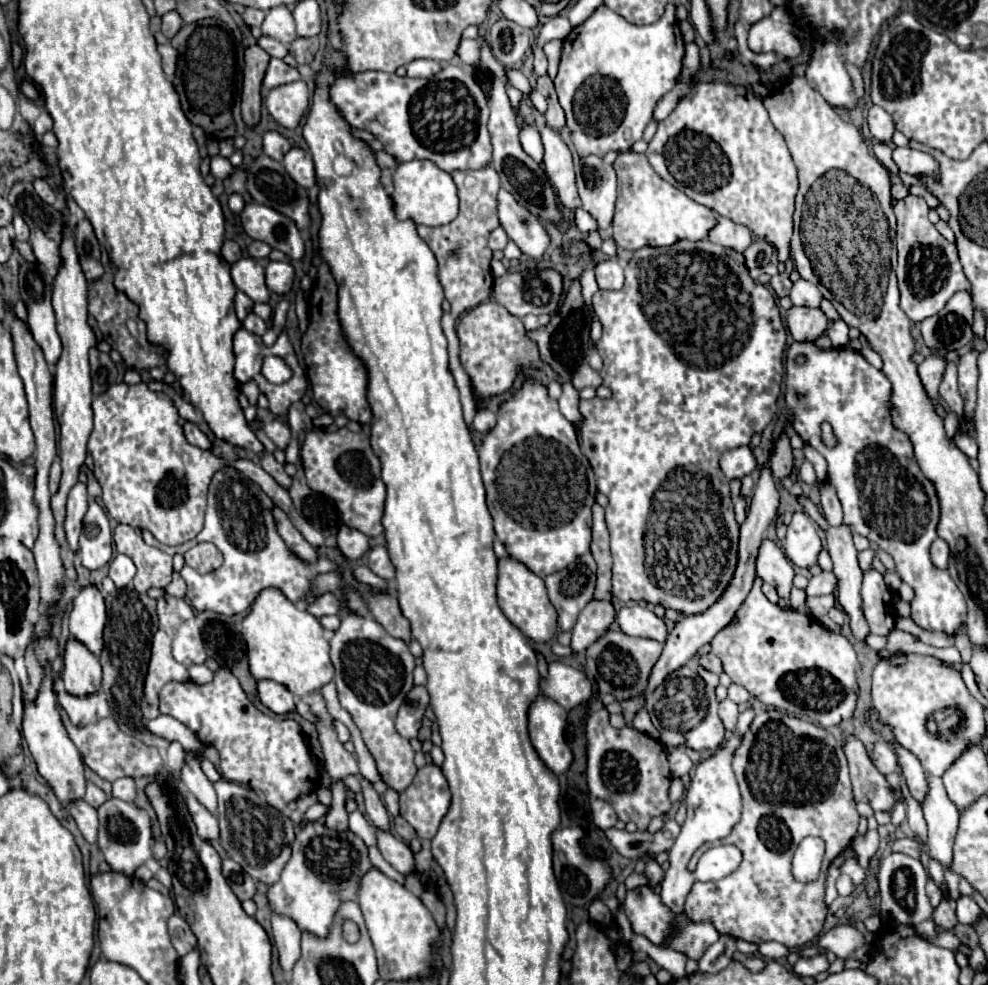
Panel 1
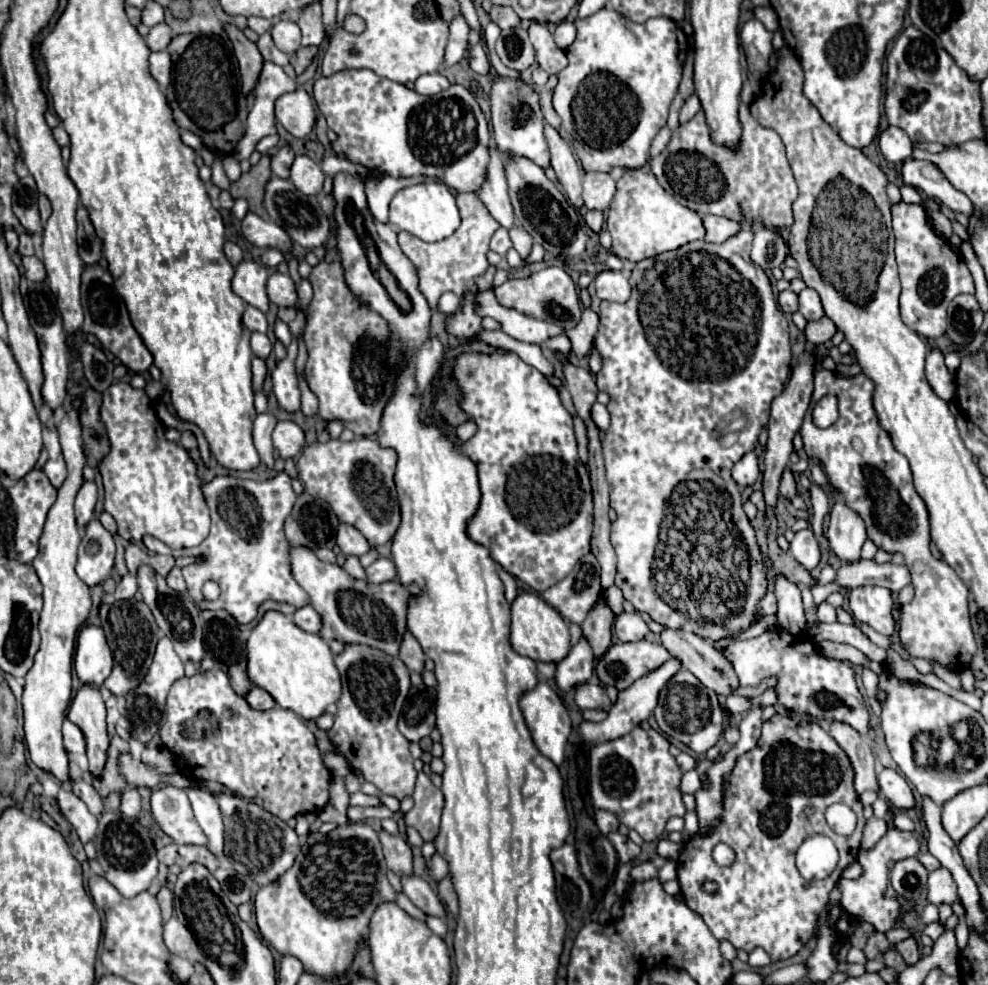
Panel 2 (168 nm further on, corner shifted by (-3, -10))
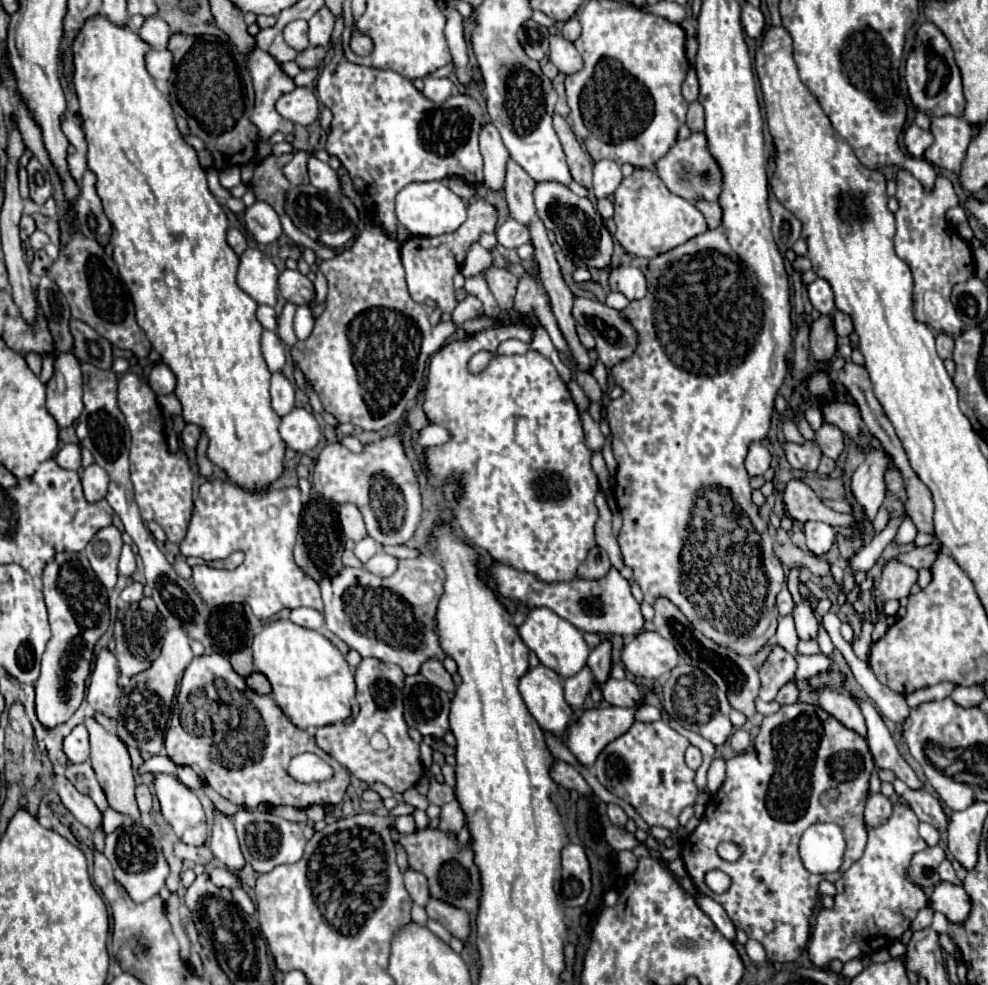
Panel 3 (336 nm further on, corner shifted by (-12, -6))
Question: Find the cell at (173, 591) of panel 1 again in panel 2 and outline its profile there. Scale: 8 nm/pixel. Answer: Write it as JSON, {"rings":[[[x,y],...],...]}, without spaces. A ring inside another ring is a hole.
{"rings":[[[173,568],[169,574],[167,574],[167,584],[177,590],[177,592],[185,592],[185,580],[183,580],[183,574],[181,574],[181,568]]]}

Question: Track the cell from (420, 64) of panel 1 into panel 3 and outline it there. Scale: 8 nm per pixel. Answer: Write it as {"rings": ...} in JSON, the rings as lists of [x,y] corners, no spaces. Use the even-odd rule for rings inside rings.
{"rings":[[[426,76],[424,78],[424,94],[426,98],[434,100],[434,102],[444,102],[448,96],[454,94],[454,82],[448,78],[434,78],[434,76]]]}

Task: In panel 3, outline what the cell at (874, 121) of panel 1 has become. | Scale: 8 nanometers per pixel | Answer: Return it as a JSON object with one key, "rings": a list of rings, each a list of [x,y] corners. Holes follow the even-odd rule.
{"rings":[[[912,122],[906,132],[904,132],[904,146],[906,146],[906,152],[912,156],[912,158],[922,158],[924,156],[924,150],[934,142],[934,136],[926,130],[922,130],[916,122]]]}

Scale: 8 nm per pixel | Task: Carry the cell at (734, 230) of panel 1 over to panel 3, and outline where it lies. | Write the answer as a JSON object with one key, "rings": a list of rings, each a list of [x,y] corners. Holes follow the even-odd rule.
{"rings":[[[698,202],[696,208],[704,214],[710,230],[714,230],[722,224],[722,208],[720,208],[718,202]]]}

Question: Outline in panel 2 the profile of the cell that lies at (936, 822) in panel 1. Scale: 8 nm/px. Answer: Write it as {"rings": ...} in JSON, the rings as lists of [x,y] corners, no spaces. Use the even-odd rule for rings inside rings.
{"rings":[[[939,868],[939,870],[935,870],[935,872],[929,874],[927,902],[935,904],[935,906],[941,906],[941,904],[953,906],[955,902],[959,902],[957,884],[953,882],[953,876],[949,874],[949,870]]]}

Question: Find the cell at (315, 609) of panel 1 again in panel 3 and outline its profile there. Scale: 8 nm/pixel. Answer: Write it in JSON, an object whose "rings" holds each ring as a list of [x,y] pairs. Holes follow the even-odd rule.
{"rings":[[[296,608],[290,612],[290,620],[298,626],[310,628],[310,630],[320,630],[324,626],[324,618],[318,610],[314,608]]]}

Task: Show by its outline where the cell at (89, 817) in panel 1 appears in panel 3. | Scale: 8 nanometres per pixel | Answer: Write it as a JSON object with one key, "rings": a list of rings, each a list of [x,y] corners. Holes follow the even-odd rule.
{"rings":[[[54,776],[56,792],[60,794],[62,804],[72,812],[72,816],[82,822],[86,828],[96,832],[102,824],[102,812],[96,808],[94,800],[90,796],[80,794],[66,776]]]}

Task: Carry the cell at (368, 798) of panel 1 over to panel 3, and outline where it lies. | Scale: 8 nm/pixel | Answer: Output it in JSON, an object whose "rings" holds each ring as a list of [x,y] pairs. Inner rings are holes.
{"rings":[[[408,868],[404,872],[404,884],[406,884],[406,890],[410,892],[412,900],[420,906],[426,906],[426,902],[428,902],[428,880],[424,874]]]}

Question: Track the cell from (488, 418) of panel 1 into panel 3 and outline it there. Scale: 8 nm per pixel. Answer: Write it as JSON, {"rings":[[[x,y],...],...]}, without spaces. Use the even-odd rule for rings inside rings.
{"rings":[[[430,424],[430,426],[422,428],[420,438],[418,438],[418,442],[422,446],[442,446],[448,440],[450,440],[450,432],[438,424]]]}

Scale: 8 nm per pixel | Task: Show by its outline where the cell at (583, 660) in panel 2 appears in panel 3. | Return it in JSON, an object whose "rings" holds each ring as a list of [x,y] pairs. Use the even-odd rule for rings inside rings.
{"rings":[[[584,666],[576,676],[570,676],[570,678],[564,678],[564,696],[566,696],[566,702],[576,710],[584,704],[584,698],[588,696],[590,688],[594,684],[594,676],[590,672],[588,666]]]}

